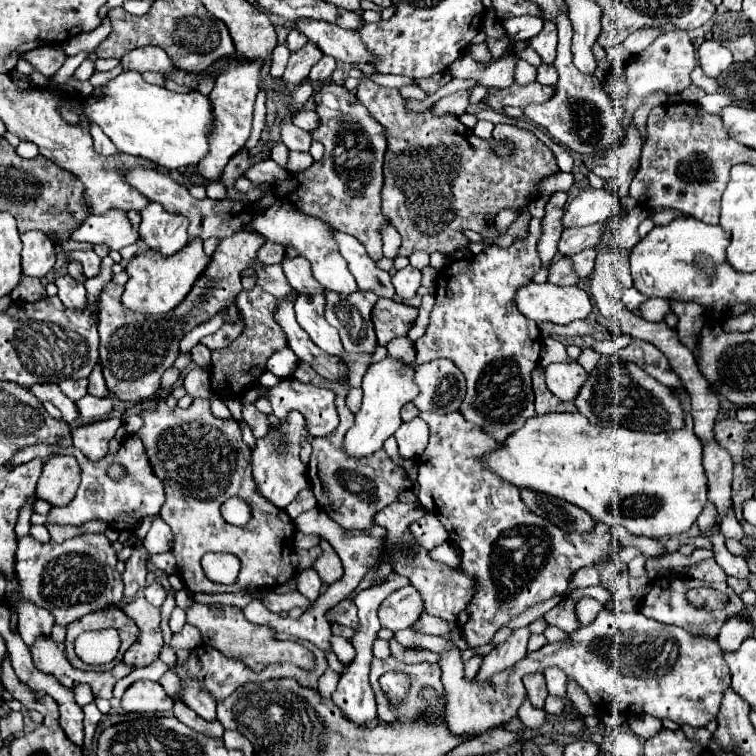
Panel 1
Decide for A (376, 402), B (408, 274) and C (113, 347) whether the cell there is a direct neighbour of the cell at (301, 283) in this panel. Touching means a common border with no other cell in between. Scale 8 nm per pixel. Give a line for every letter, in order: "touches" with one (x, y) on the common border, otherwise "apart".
A: apart
B: apart
C: touches (287, 280)

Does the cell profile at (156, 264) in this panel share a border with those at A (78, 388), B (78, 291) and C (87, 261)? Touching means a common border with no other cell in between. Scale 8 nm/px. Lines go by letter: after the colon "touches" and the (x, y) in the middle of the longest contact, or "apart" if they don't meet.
A: apart
B: apart
C: apart

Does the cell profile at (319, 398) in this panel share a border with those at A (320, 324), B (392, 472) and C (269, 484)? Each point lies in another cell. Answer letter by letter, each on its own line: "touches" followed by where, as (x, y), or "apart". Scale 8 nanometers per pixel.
A: apart
B: touches (334, 403)
C: touches (303, 419)

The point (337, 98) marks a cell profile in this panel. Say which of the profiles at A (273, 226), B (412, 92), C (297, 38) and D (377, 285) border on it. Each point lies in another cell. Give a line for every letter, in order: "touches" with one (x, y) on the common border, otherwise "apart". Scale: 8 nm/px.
A: touches (306, 213)
B: apart
C: apart
D: touches (358, 242)

